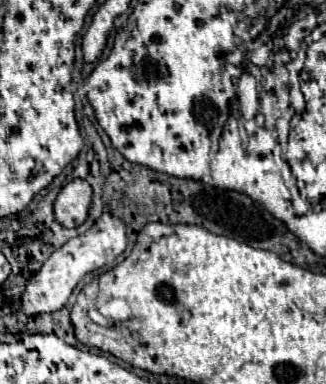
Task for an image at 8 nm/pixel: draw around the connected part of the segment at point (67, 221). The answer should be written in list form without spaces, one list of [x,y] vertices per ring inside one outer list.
[[[73,180],[61,188],[55,198],[53,212],[55,220],[65,228],[75,228],[85,222],[87,210],[91,204],[91,186],[85,180]]]

